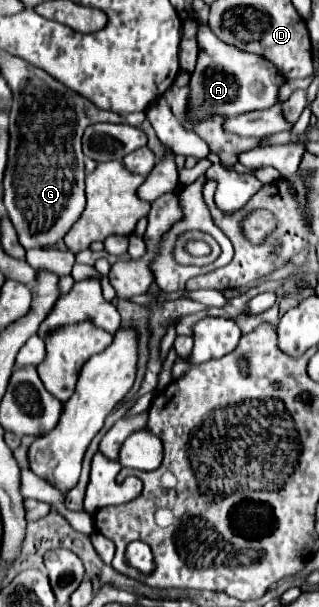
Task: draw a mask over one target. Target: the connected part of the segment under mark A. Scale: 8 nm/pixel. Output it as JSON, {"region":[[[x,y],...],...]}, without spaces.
{"region":[[[201,16],[185,20],[197,26],[199,44],[197,64],[189,80],[191,98],[187,98],[187,106],[191,106],[193,112],[191,118],[181,120],[187,130],[193,130],[191,122],[195,122],[195,118],[211,118],[211,114],[223,114],[225,118],[231,118],[253,110],[265,110],[279,102],[279,86],[285,84],[287,78],[279,74],[279,68],[275,68],[275,64],[259,58],[257,54],[247,54],[243,50],[235,50],[235,46],[227,46],[225,42],[221,42],[221,38],[215,38],[213,30],[207,26],[207,20],[203,20]]]}

